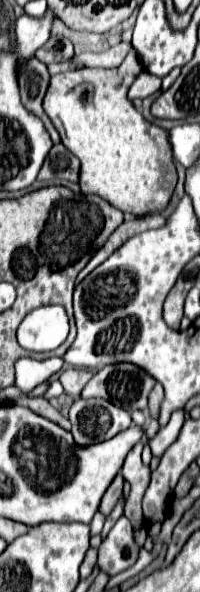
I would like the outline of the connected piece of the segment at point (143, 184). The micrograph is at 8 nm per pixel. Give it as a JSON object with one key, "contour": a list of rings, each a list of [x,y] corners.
{"contour":[[[128,52],[120,68],[82,68],[74,72],[50,76],[50,84],[44,96],[44,112],[52,120],[60,134],[62,144],[80,160],[80,192],[98,194],[122,212],[130,214],[152,214],[166,208],[176,186],[176,168],[172,162],[172,148],[168,146],[168,132],[144,120],[144,116],[132,106],[126,92],[134,78],[142,72],[138,54]]]}

